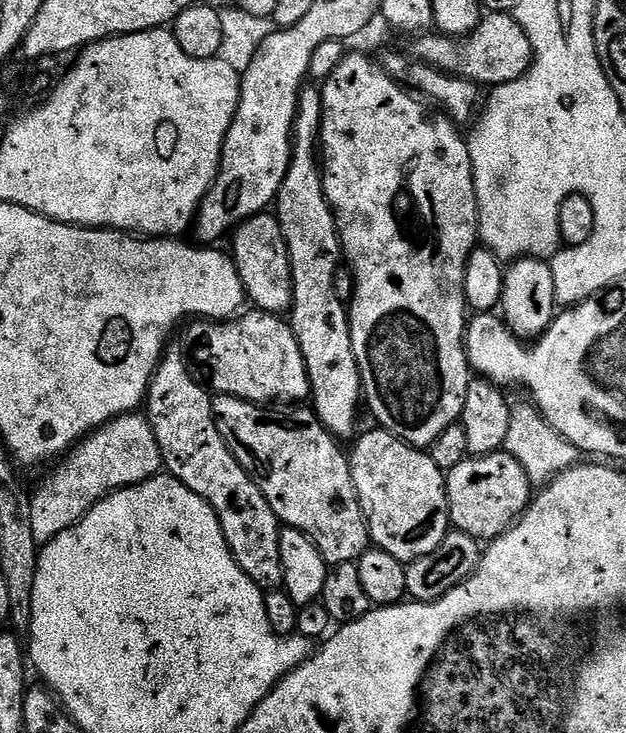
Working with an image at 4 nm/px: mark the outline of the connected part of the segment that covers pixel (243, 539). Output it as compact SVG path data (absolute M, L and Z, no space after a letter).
M169 347L152 375L148 384L146 415L154 430L154 438L158 438L158 450L167 475L178 478L194 494L198 494L218 514L218 522L222 526L222 534L226 534L226 542L242 570L260 587L261 590L276 590L284 583L282 574L282 553L280 546L280 519L270 510L270 502L258 490L258 486L246 474L246 470L234 458L234 454L226 446L218 426L214 422L212 396L209 389L203 388L188 369L186 356L179 347Z

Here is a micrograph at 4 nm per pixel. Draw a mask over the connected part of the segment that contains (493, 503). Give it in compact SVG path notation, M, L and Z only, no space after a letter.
M506 451L488 456L472 456L446 474L448 519L451 527L475 538L491 542L508 531L528 510L534 495L534 485L526 478L526 470Z

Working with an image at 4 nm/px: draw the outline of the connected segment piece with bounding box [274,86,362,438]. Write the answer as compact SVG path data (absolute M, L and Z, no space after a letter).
M305 86L300 90L292 126L292 157L286 178L282 178L282 186L276 195L274 215L288 247L292 271L290 323L306 362L312 387L311 407L331 436L352 438L358 432L356 415L360 408L362 412L362 385L360 367L354 358L348 308L334 290L334 274L342 264L342 249L336 219L324 193L322 164L318 159L322 122L320 94L319 87Z

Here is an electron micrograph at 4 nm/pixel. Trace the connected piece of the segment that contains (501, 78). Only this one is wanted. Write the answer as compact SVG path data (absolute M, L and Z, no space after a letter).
M493 12L485 15L480 25L467 38L453 38L443 34L420 34L411 42L411 55L419 63L447 72L449 76L460 76L477 86L495 86L521 80L532 64L532 47L526 30L516 21L515 15Z

